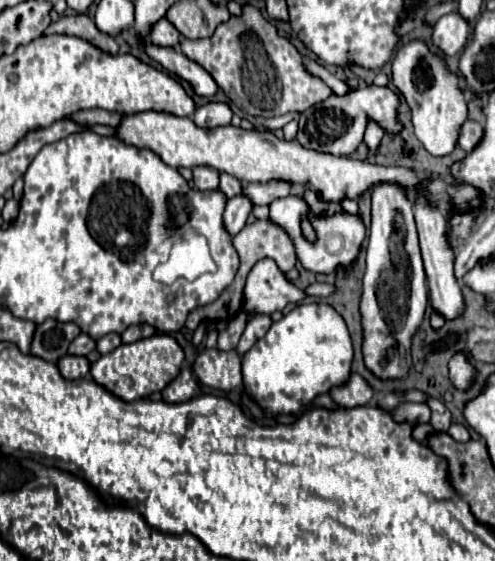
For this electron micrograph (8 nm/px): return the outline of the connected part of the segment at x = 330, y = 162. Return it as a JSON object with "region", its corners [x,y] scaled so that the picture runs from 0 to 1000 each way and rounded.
{"region":[[[289,198],[244,205],[248,216],[232,230],[232,244],[257,258],[301,266],[321,276],[341,298],[398,298],[422,294],[438,305],[463,308],[491,326],[535,326],[543,319],[576,319],[592,330],[628,326],[653,351],[653,358],[681,362],[693,351],[725,351],[737,337],[749,337],[766,323],[802,323],[822,333],[826,348],[838,351],[842,326],[867,308],[838,308],[810,298],[766,298],[741,287],[713,287],[701,280],[673,280],[608,262],[600,251],[568,251],[547,234],[491,234],[487,226],[442,226],[406,230],[382,209],[362,209],[329,198]]]}

